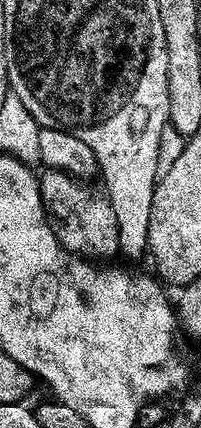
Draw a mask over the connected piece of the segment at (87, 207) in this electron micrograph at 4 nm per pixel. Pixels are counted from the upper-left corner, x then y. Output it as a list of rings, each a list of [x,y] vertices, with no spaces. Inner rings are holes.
[[[48,169],[43,173],[39,181],[44,207],[64,250],[92,261],[100,261],[103,255],[117,254],[120,251],[118,216],[107,194],[91,191],[86,184],[76,180],[79,178],[75,174],[63,169]]]

